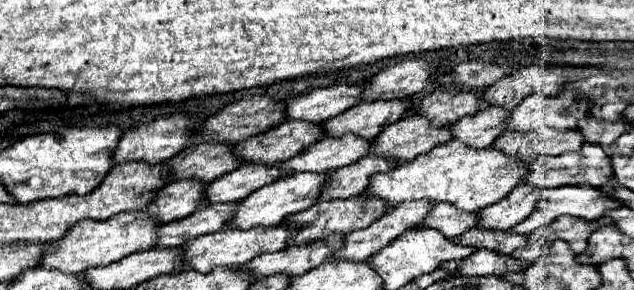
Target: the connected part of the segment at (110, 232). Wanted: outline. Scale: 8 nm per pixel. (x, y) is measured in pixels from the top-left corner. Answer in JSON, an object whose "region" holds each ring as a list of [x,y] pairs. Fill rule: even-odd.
{"region":[[[142,210],[138,212],[120,212],[108,220],[90,220],[84,218],[76,222],[64,238],[60,238],[54,244],[48,244],[42,252],[42,260],[38,268],[54,268],[64,274],[80,274],[88,268],[94,266],[108,266],[110,262],[118,262],[120,258],[140,252],[140,250],[150,250],[152,244],[158,240],[156,236],[158,224],[148,218]]]}

